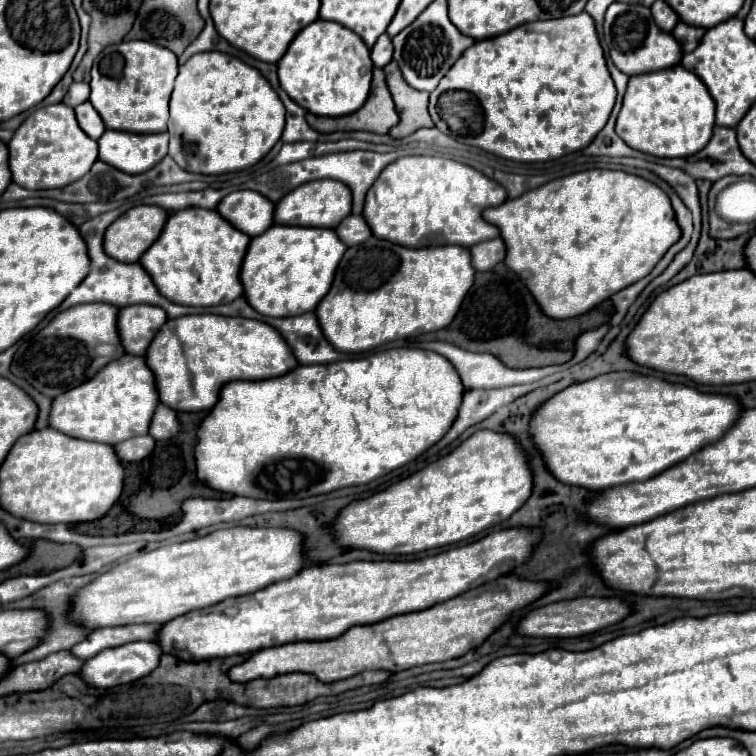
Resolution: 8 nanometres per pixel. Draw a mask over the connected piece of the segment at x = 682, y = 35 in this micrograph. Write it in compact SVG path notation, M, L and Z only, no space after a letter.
M679 21L677 27L673 29L673 37L681 43L683 53L691 53L699 45L703 35L705 35L703 27L693 27L693 25L687 25L683 21Z

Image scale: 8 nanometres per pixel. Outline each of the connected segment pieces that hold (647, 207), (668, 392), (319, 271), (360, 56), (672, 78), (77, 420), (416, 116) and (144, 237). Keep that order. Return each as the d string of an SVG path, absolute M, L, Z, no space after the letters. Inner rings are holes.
M589 169L553 179L517 199L507 199L497 207L485 209L483 219L501 231L507 247L507 269L519 275L541 311L551 319L579 317L617 291L643 279L681 237L669 197L657 185L637 175L609 169Z
M629 371L607 373L583 383L573 383L541 403L531 417L531 441L543 457L547 471L557 481L585 487L589 491L601 491L613 485L645 481L659 475L707 443L721 439L739 413L741 407L733 397L699 393L693 387L667 383L651 375L645 377Z
M273 225L269 227L269 231L253 237L247 247L247 255L241 267L243 295L257 313L267 317L289 317L289 315L301 315L305 311L315 311L317 303L325 297L325 291L329 291L329 283L333 281L333 271L337 269L337 263L341 261L345 249L347 247L341 243L341 239L333 235L333 229Z
M323 19L305 27L279 61L279 81L287 95L307 111L327 117L349 115L365 103L371 71L373 63L363 39L339 23Z
M681 65L629 79L617 117L617 135L631 147L653 157L691 157L701 151L715 125L715 103L707 87Z
M123 355L113 363L107 363L93 379L57 395L49 413L49 427L77 439L99 441L99 443L121 443L125 439L145 435L149 431L149 419L153 417L153 407L157 407L159 397L155 389L155 379L143 357Z
M389 63L385 67L385 71L387 71L389 91L393 95L397 113L401 117L399 123L389 131L389 135L395 137L395 139L401 139L401 137L415 133L421 127L433 127L433 121L427 113L429 93L409 87L395 63Z
M137 205L117 217L105 231L103 251L115 261L135 263L159 237L167 211L153 205Z

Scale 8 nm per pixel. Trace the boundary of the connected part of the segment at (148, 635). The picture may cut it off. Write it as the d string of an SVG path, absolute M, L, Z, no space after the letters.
M125 625L125 627L107 627L107 629L95 629L91 631L81 643L73 645L69 651L81 659L87 661L93 655L97 655L103 649L119 647L131 641L153 641L157 637L157 629L161 625Z

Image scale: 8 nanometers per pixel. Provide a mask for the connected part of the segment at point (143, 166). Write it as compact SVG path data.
M105 131L99 137L99 159L127 173L145 173L167 155L169 133L137 135Z

